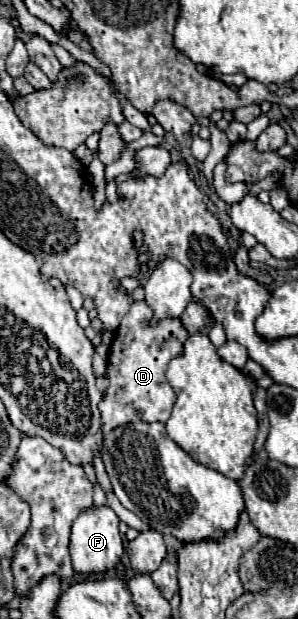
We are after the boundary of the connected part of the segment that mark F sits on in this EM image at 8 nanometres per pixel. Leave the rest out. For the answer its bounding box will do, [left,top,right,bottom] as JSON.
[71,504,123,574]

